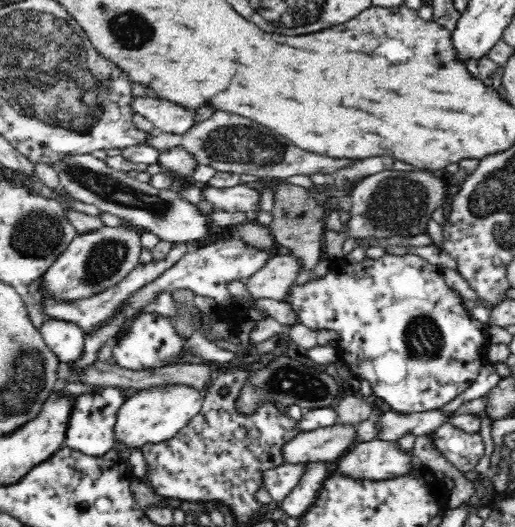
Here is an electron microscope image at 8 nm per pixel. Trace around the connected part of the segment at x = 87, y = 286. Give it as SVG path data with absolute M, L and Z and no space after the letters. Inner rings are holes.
M131 225L104 226L96 231L80 234L71 241L67 250L40 276L39 294L42 302L73 303L91 298L115 286L129 276L139 265L141 245L140 229Z

